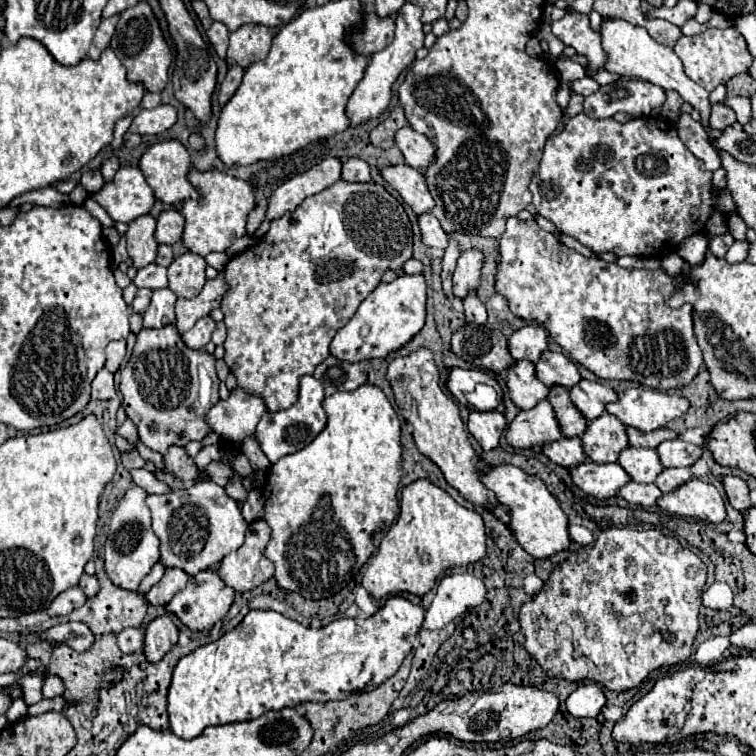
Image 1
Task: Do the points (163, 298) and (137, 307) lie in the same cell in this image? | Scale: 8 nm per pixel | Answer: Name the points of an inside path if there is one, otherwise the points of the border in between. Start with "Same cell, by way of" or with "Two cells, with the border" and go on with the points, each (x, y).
Two cells, with the border (143, 314), (146, 312), (146, 309), (148, 309), (148, 307), (150, 306), (153, 290)

